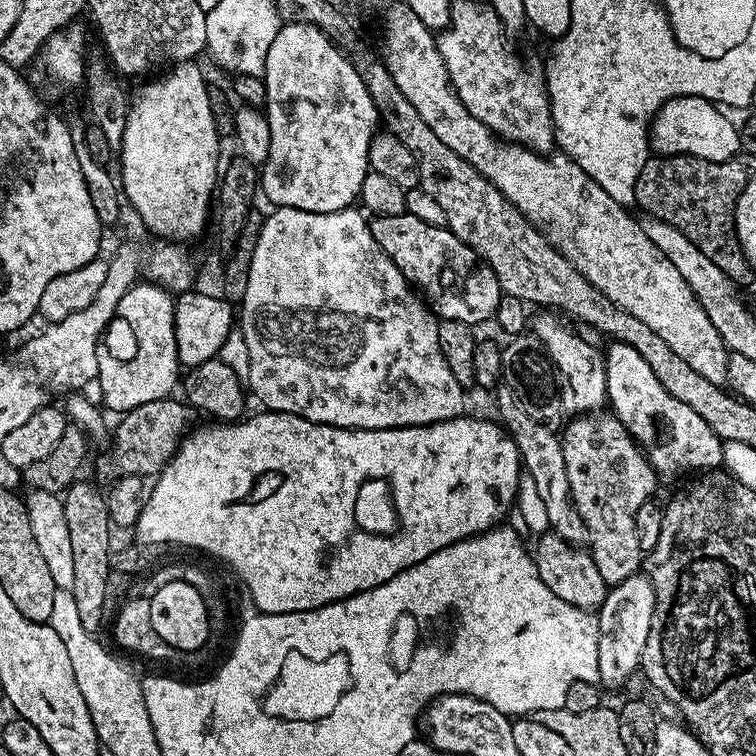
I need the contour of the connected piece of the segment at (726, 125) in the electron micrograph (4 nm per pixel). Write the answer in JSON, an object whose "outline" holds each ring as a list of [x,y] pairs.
{"outline":[[[676,96],[657,110],[656,117],[650,122],[650,148],[661,156],[693,156],[706,162],[726,162],[741,155],[740,128],[732,125],[729,113],[723,107],[701,96]]]}

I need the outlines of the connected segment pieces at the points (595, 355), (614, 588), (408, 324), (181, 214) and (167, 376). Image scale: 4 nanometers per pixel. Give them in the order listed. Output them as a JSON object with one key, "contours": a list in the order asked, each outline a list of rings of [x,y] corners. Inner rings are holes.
{"contours":[[[[541,311],[541,316],[536,321],[531,321],[531,331],[541,340],[546,346],[548,357],[552,360],[552,364],[556,367],[559,379],[562,381],[560,386],[560,407],[568,414],[592,414],[597,410],[605,407],[608,391],[606,390],[606,374],[604,373],[604,357],[601,349],[590,346],[584,342],[576,330],[568,329],[562,321],[559,320],[559,315],[553,314],[551,311]]],[[[637,574],[626,582],[611,585],[608,596],[598,609],[600,637],[598,638],[599,683],[616,688],[624,684],[640,668],[646,638],[650,638],[650,622],[656,605],[656,591],[647,575]]],[[[355,207],[343,208],[337,212],[307,212],[306,210],[294,210],[293,208],[276,208],[273,211],[273,216],[269,215],[265,219],[262,230],[258,234],[258,246],[254,246],[254,258],[250,262],[250,278],[246,282],[246,298],[238,308],[238,328],[246,338],[246,347],[250,349],[250,370],[246,377],[246,384],[250,389],[251,395],[253,392],[264,403],[261,405],[265,409],[273,412],[289,412],[295,416],[306,418],[310,422],[329,424],[335,428],[365,428],[366,430],[409,428],[410,426],[422,426],[423,424],[433,424],[434,422],[442,422],[443,420],[453,420],[456,416],[465,415],[464,396],[466,396],[466,390],[460,385],[458,378],[454,378],[453,372],[450,371],[450,366],[446,366],[446,358],[442,358],[442,354],[440,353],[437,317],[434,315],[431,307],[417,295],[413,285],[409,284],[408,279],[398,270],[398,266],[394,266],[394,262],[382,250],[382,246],[378,246],[378,242],[374,242],[374,234],[372,233],[372,225],[369,217],[363,211],[360,211],[361,213],[356,211],[357,209]]],[[[183,60],[181,64],[171,65],[167,69],[165,76],[160,76],[157,80],[152,80],[149,84],[144,84],[140,88],[140,93],[136,97],[132,96],[128,105],[128,117],[126,118],[126,134],[122,138],[119,146],[118,164],[120,160],[120,172],[118,171],[118,180],[122,185],[122,196],[125,201],[132,203],[134,211],[140,215],[140,220],[153,232],[154,235],[160,236],[164,242],[188,242],[184,240],[192,240],[195,236],[200,236],[204,232],[204,227],[208,224],[208,207],[213,207],[214,193],[218,188],[218,164],[216,168],[216,159],[220,156],[220,145],[222,139],[215,130],[215,118],[211,114],[208,90],[209,81],[204,81],[204,72],[199,68],[196,60]]],[[[138,282],[126,294],[122,294],[122,302],[118,302],[116,316],[104,331],[98,346],[98,374],[96,380],[100,384],[100,396],[103,407],[109,413],[123,414],[143,406],[146,402],[167,400],[177,391],[178,381],[182,376],[182,365],[178,358],[178,346],[174,342],[174,306],[173,293],[159,288],[156,284]]]]}

